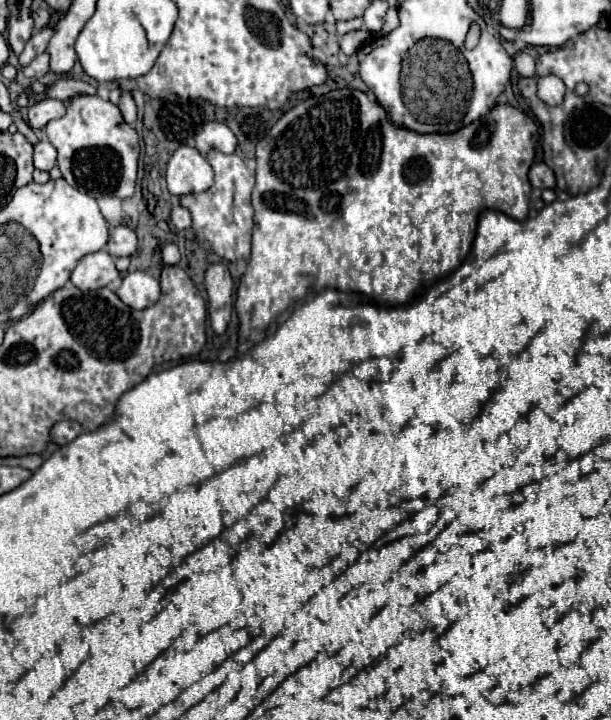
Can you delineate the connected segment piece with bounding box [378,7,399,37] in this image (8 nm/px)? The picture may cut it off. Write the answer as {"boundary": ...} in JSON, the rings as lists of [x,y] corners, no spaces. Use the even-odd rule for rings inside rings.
{"boundary":[[[390,7],[384,18],[384,26],[380,30],[378,36],[387,36],[390,33],[390,30],[394,30],[399,26],[399,18],[397,8]]]}

